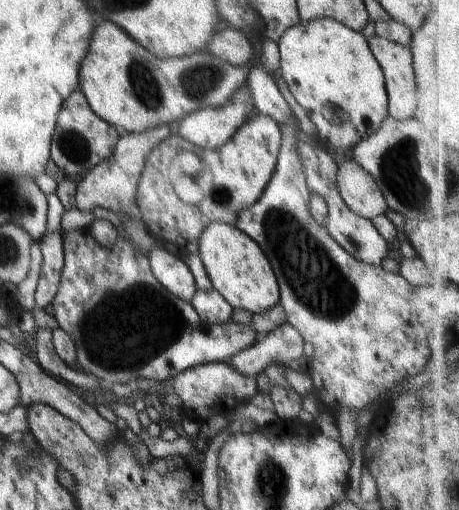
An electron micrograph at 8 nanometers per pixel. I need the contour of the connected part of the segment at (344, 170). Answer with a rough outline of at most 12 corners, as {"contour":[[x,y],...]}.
{"contour":[[354,159],[339,164],[346,207],[367,220],[389,208],[373,177]]}

